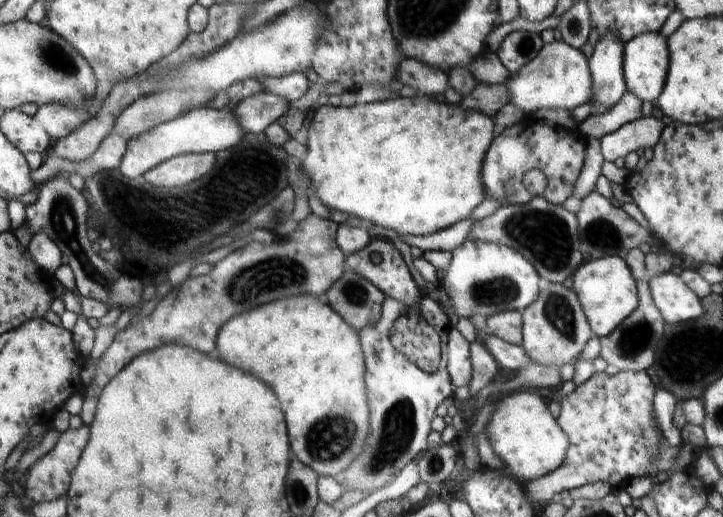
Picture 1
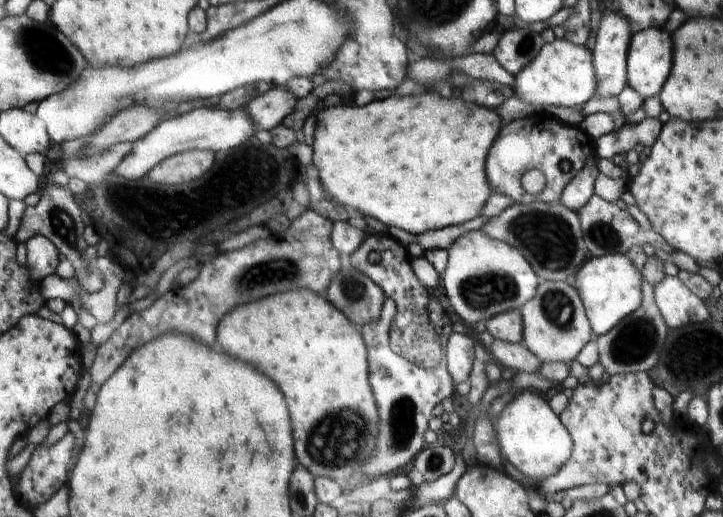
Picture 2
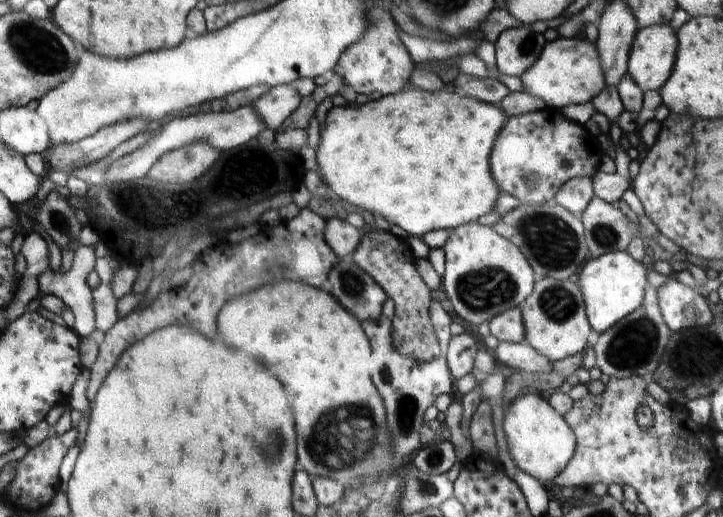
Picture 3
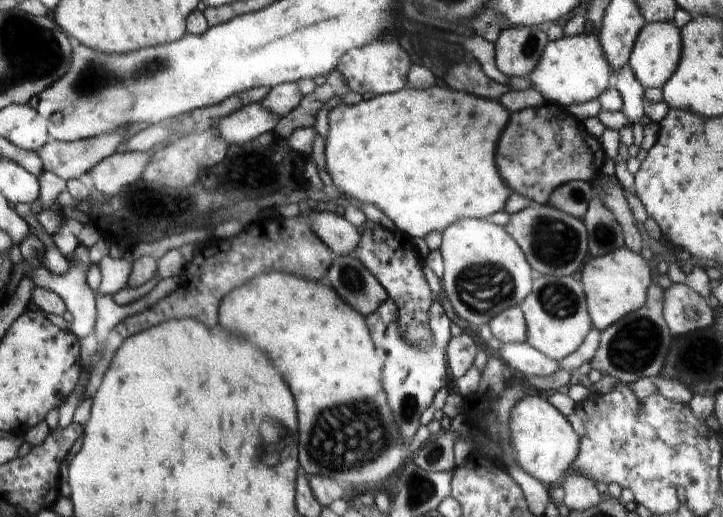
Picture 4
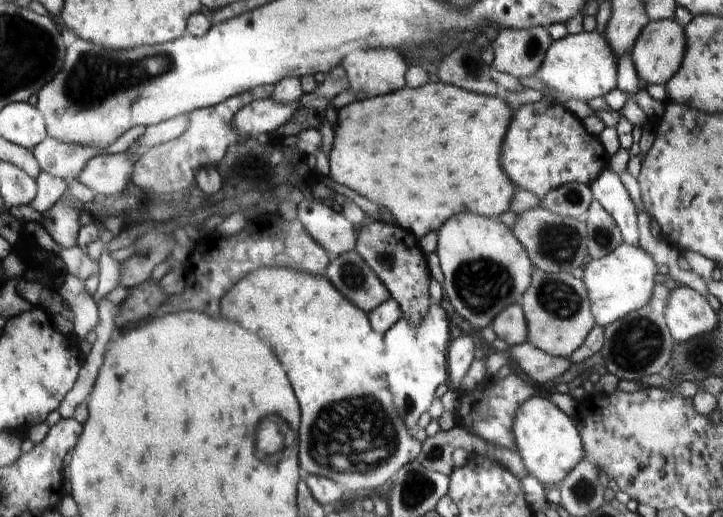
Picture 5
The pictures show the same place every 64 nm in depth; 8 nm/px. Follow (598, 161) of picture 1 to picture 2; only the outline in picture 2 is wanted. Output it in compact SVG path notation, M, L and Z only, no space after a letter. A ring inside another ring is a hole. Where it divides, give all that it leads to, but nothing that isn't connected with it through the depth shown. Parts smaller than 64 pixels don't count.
M588 163L564 189L559 200L570 210L579 209L595 193L595 180L600 174L597 163Z

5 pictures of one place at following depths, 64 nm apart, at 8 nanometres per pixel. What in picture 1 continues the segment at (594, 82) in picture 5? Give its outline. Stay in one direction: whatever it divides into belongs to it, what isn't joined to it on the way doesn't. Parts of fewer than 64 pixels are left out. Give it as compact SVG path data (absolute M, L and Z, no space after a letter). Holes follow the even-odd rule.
M564 41L546 43L541 53L534 60L527 62L522 69L504 83L507 88L509 102L521 108L528 116L538 109L564 109L571 111L576 106L588 103L592 92L591 67L581 49L571 47Z

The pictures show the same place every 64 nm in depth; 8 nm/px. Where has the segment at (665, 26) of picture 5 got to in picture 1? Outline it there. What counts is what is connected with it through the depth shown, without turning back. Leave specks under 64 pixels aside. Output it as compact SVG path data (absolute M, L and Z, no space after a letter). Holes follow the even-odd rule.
M641 34L623 46L623 71L627 90L641 102L656 102L666 88L667 74L670 72L670 51L667 38L660 34Z

